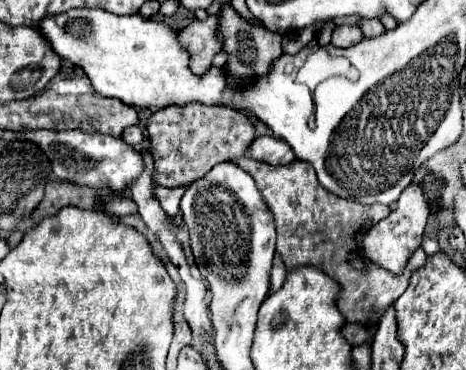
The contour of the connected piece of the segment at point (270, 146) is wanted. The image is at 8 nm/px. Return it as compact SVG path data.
M266 135L266 137L256 137L254 143L248 149L248 155L256 161L264 161L270 165L286 165L288 161L294 161L294 151L288 143L284 143L278 137Z

